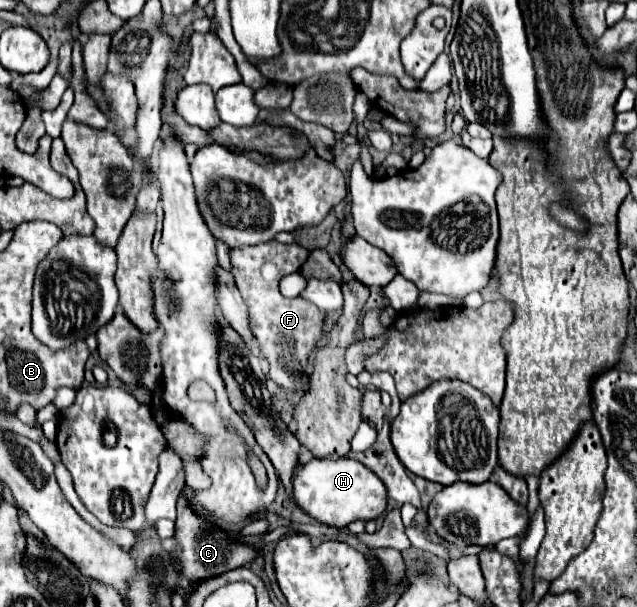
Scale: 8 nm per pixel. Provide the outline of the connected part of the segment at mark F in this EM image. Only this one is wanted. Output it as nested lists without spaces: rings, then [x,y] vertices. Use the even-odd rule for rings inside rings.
[[[276,240],[230,252],[236,286],[250,308],[252,334],[260,342],[260,350],[270,362],[268,378],[278,386],[296,390],[300,394],[306,390],[306,380],[302,380],[302,376],[308,366],[308,356],[322,338],[324,316],[316,310],[316,306],[302,298],[284,298],[278,290],[278,282],[284,274],[298,272],[306,260],[306,254],[306,248],[300,244],[280,244]]]

